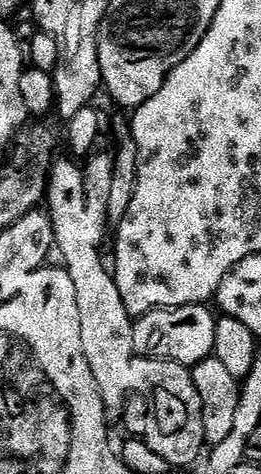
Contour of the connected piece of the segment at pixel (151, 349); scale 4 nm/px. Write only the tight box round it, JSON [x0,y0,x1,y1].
[133,305,216,367]

